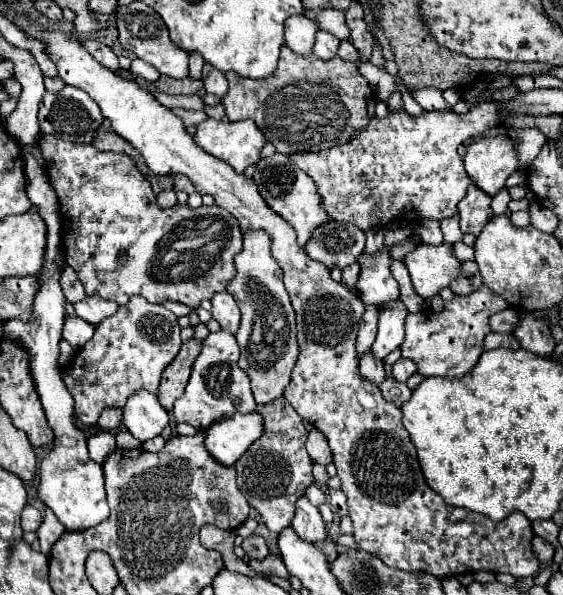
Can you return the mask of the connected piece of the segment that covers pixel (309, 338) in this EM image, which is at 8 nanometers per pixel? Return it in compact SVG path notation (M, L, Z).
M19 18L19 26L29 36L47 44L47 52L57 64L65 84L85 90L97 102L103 116L111 120L113 130L141 152L155 174L185 174L199 194L211 194L217 206L231 212L239 220L241 230L261 228L271 234L273 256L285 270L285 286L297 314L299 360L283 396L295 412L329 442L333 464L341 478L341 490L347 496L357 546L379 556L391 568L405 572L425 570L437 578L479 570L507 572L515 578L537 574L541 562L531 550L533 530L523 512L513 512L495 524L483 516L483 530L475 530L471 538L443 540L445 528L453 522L469 520L471 512L445 504L445 500L425 484L417 448L403 426L401 410L385 402L381 390L359 376L355 336L357 320L361 320L361 312L365 310L363 300L345 284L335 282L323 264L311 260L307 252L297 246L293 228L269 210L253 178L237 174L223 160L201 152L171 110L161 106L149 92L137 88L137 84L101 66L73 36L41 32L41 28L29 24L27 18Z

